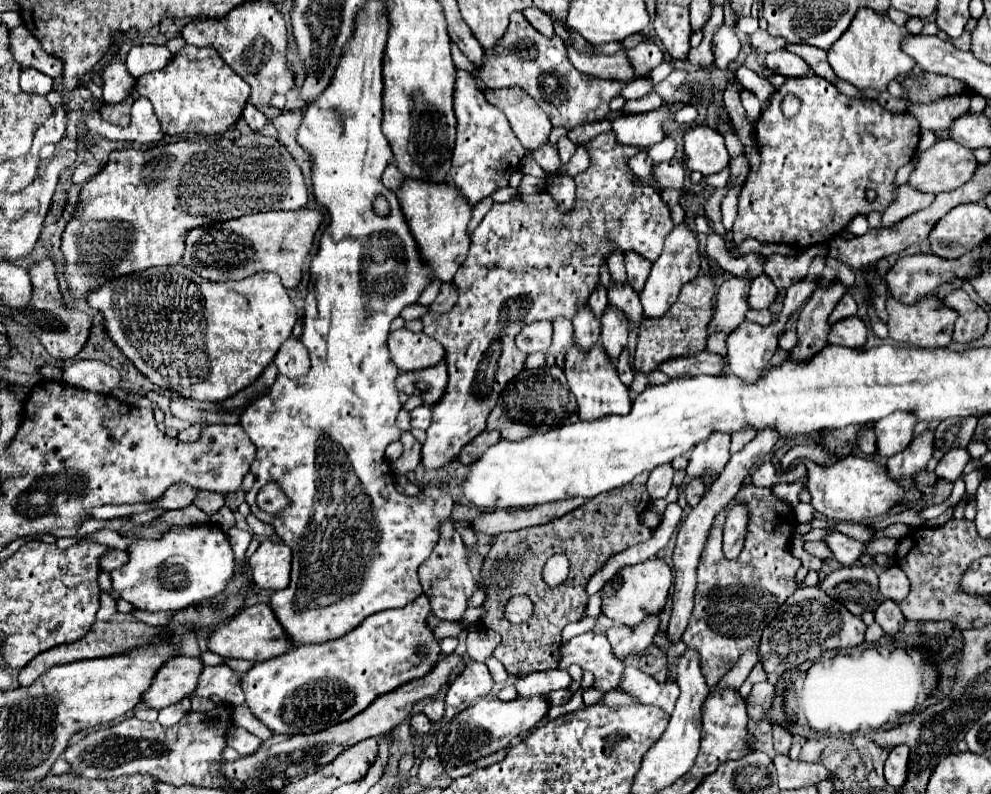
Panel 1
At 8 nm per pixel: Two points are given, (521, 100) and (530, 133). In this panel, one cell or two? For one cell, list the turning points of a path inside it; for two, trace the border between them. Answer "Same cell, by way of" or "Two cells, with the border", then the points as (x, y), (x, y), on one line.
Same cell, by way of (528, 117)

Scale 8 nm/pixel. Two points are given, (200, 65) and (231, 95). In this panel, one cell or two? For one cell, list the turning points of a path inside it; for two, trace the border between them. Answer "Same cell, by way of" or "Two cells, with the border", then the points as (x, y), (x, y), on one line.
Same cell, by way of (208, 71), (213, 87)

